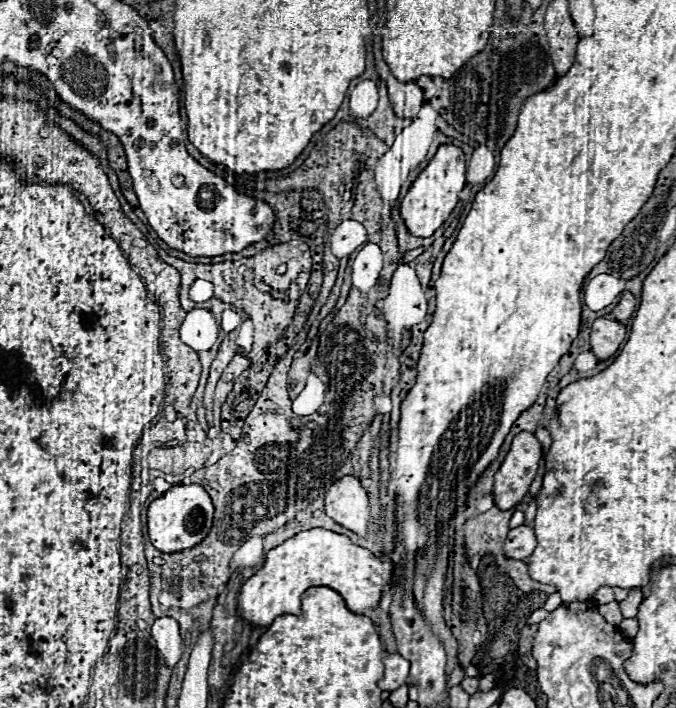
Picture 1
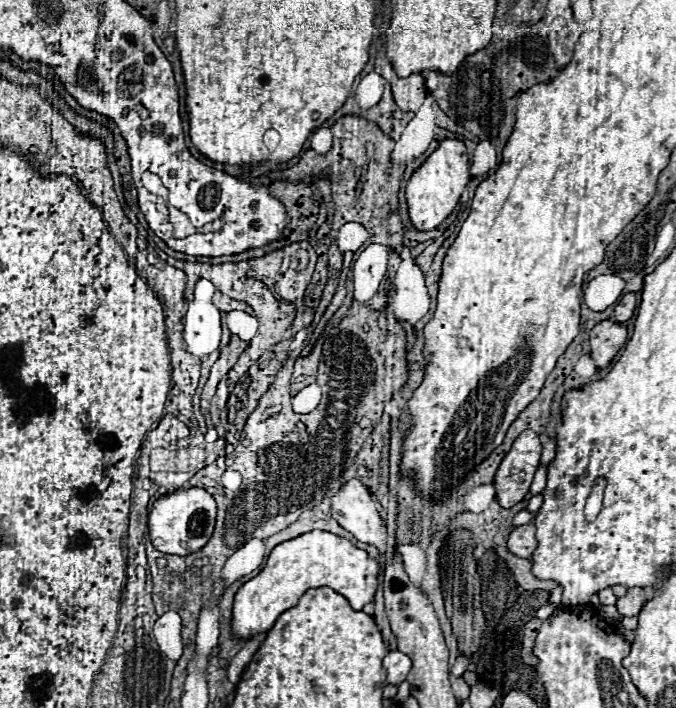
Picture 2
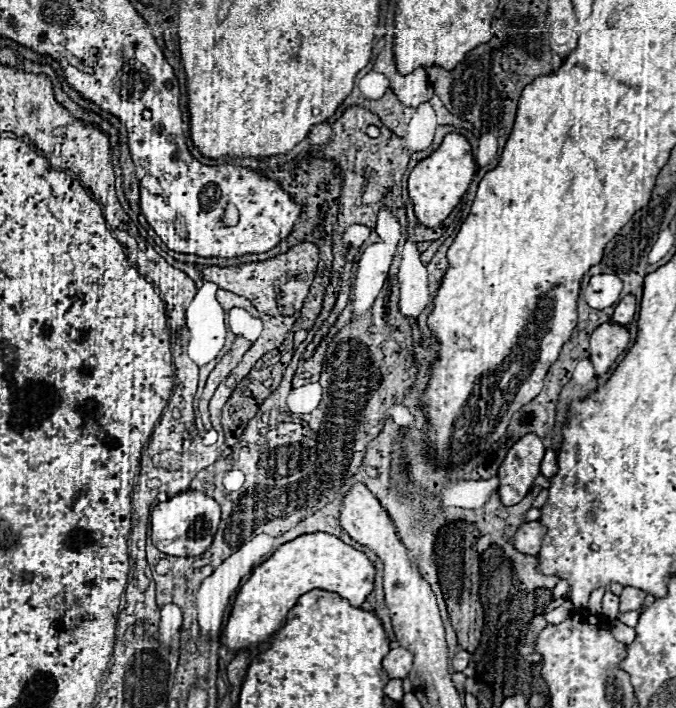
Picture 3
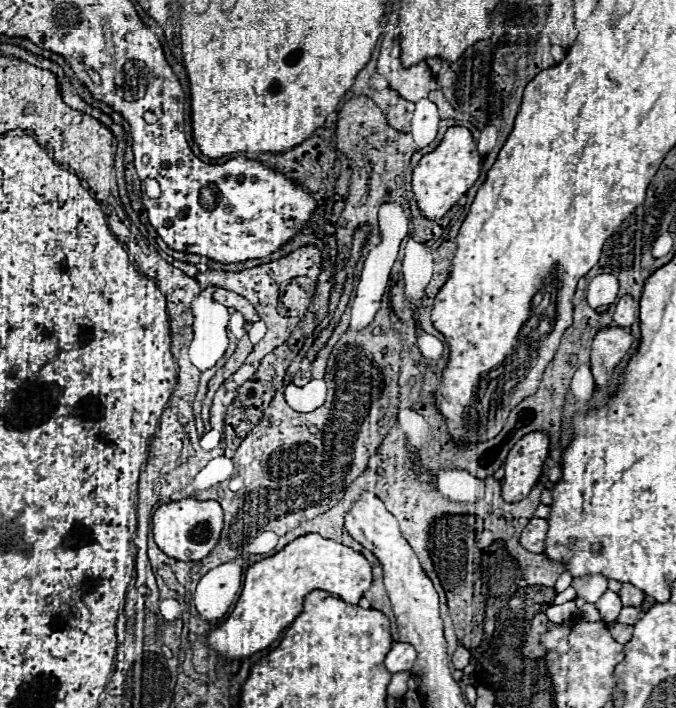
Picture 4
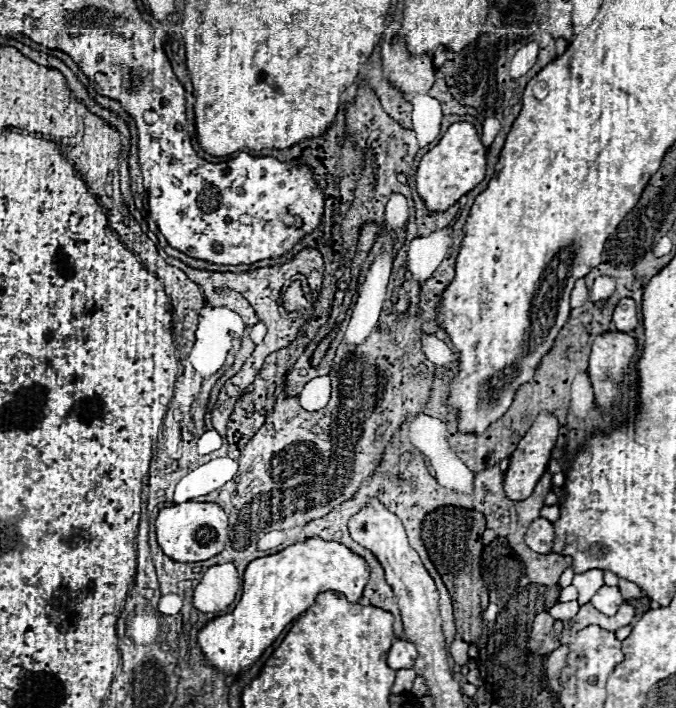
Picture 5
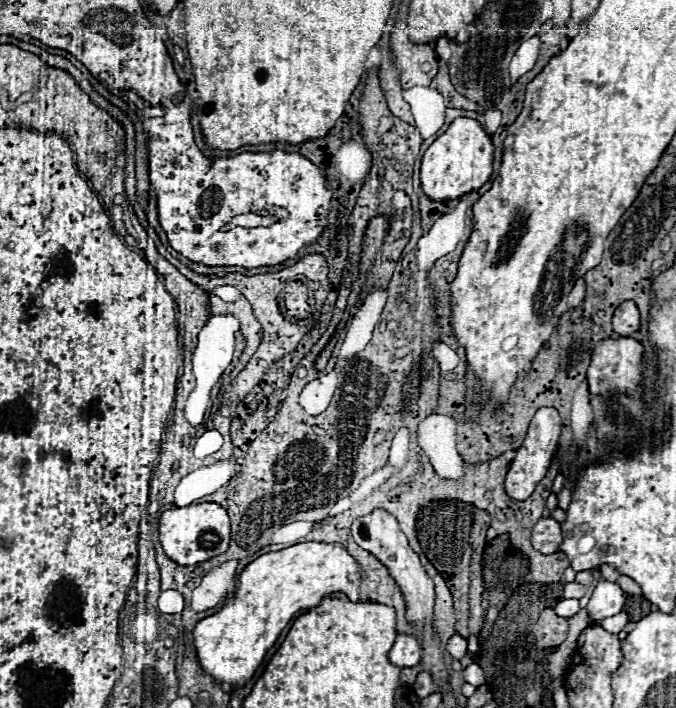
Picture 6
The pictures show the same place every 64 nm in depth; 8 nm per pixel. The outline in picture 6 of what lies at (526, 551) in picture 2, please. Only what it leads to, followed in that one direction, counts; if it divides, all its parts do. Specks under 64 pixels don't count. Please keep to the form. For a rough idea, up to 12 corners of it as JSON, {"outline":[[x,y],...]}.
{"outline":[[542,518],[532,530],[532,546],[542,554],[560,550],[562,528]]}

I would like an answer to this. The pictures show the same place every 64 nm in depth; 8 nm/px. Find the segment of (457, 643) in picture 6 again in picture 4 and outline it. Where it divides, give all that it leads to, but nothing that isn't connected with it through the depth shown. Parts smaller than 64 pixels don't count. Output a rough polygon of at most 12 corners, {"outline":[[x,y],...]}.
{"outline":[[460,644],[452,654],[452,664],[462,670],[470,662],[470,650]]}

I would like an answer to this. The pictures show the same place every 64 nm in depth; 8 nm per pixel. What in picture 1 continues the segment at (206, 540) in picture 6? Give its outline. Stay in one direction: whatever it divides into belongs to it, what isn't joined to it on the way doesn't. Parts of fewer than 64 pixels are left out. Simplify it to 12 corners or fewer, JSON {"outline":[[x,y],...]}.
{"outline":[[172,486],[148,506],[160,552],[184,552],[210,532],[202,486]]}

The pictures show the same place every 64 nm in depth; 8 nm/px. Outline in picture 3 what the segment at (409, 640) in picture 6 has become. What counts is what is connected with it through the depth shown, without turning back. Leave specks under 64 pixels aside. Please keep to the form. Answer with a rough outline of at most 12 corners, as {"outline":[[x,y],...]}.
{"outline":[[394,648],[384,656],[390,678],[406,678],[412,652]]}

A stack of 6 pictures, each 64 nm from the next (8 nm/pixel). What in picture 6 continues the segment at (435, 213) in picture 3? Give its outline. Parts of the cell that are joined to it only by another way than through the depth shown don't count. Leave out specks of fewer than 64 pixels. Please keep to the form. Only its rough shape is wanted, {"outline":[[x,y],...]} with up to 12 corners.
{"outline":[[456,118],[424,152],[422,190],[460,198],[490,180],[494,142]]}

